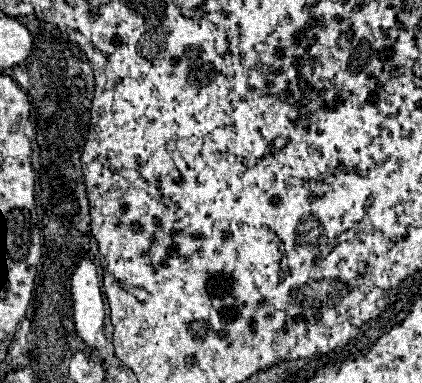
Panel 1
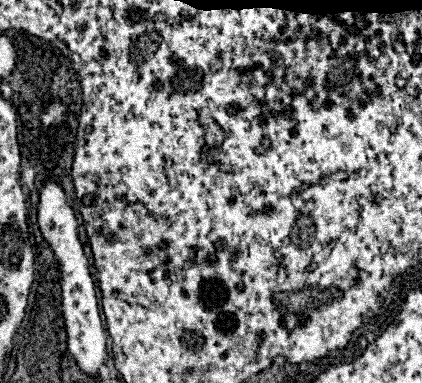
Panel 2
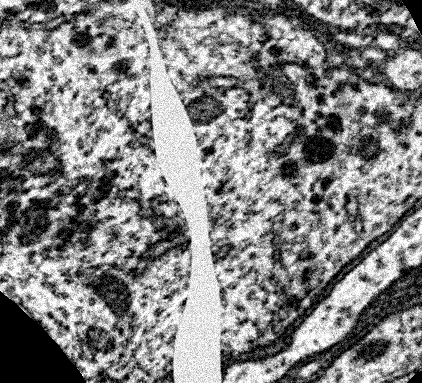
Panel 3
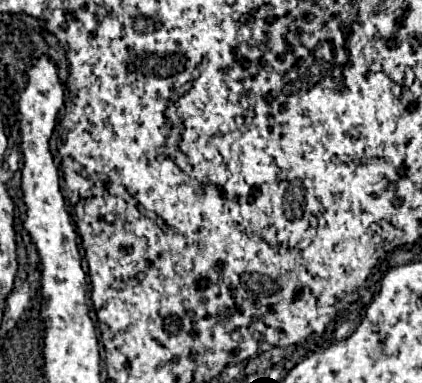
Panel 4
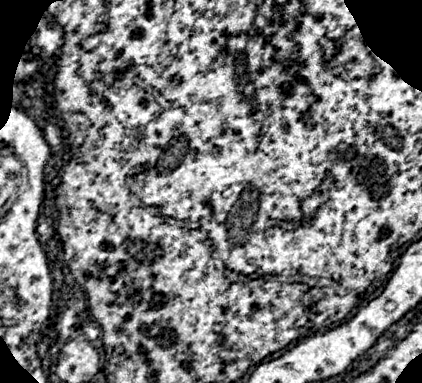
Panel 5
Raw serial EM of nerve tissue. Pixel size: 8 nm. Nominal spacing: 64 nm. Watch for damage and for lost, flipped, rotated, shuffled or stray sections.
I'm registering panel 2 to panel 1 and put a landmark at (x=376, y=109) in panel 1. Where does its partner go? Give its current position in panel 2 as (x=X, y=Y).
(x=365, y=114)

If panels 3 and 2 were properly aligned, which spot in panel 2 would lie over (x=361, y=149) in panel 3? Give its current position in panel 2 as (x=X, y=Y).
(x=191, y=330)

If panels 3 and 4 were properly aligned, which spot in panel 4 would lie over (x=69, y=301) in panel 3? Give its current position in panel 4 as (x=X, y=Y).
(x=188, y=23)

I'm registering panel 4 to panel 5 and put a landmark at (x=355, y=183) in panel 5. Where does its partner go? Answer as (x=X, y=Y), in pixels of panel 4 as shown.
(x=146, y=80)

